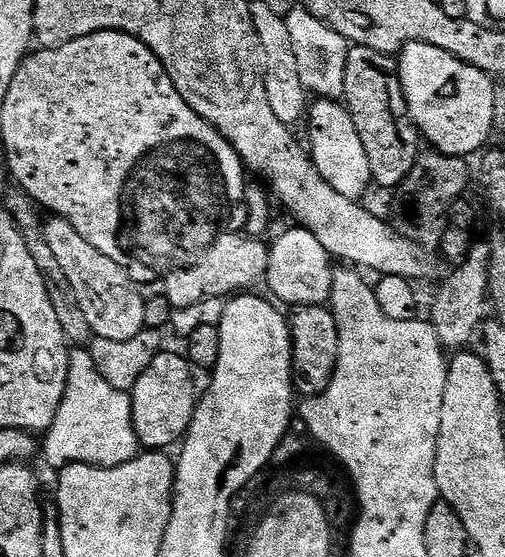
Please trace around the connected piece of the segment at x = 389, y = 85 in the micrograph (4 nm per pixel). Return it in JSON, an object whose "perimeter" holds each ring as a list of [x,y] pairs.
{"perimeter":[[[351,45],[347,50],[342,100],[365,147],[372,182],[394,190],[413,171],[421,152],[421,134],[407,110],[396,58],[369,47]]]}

